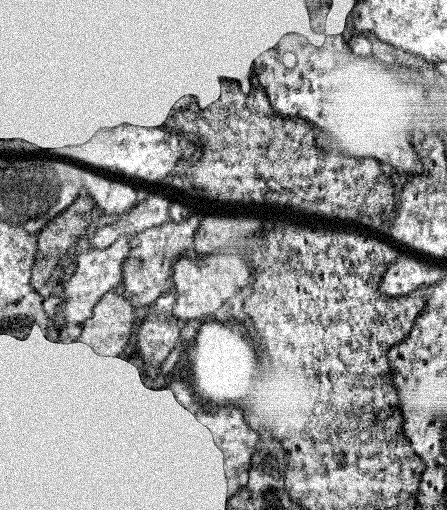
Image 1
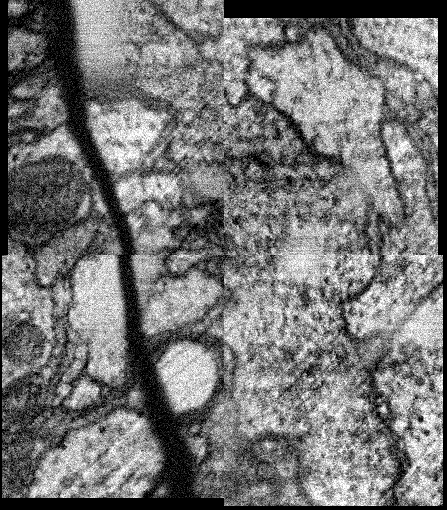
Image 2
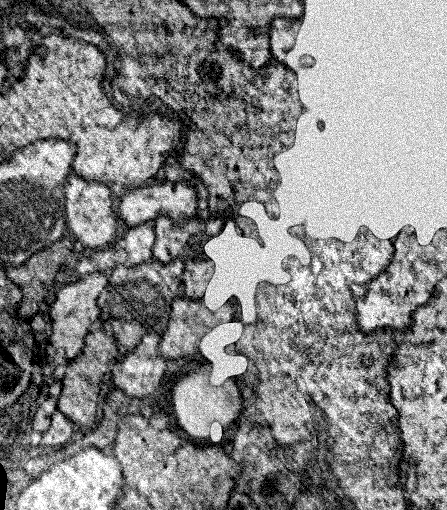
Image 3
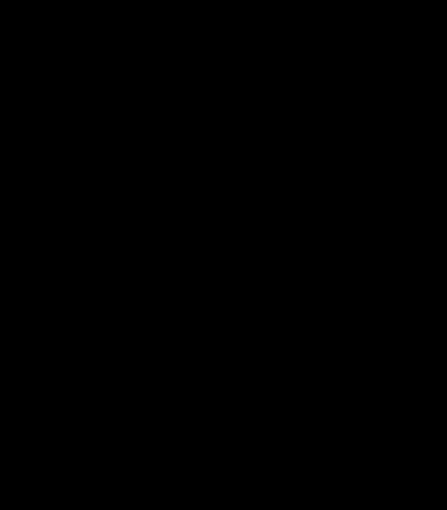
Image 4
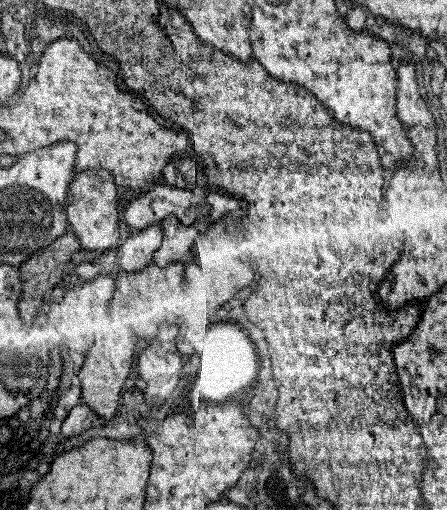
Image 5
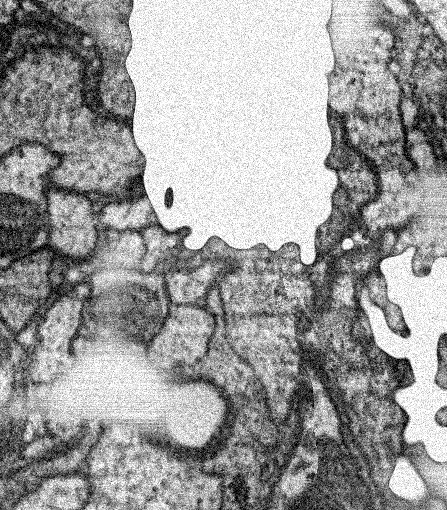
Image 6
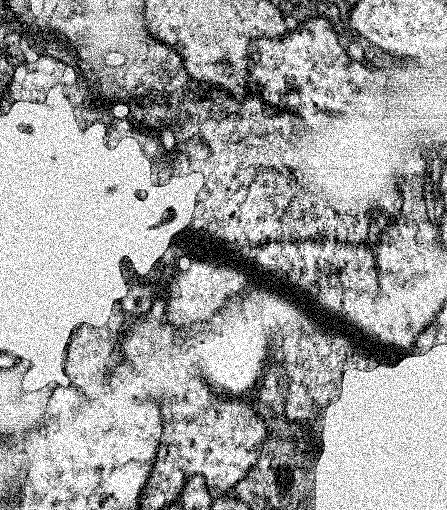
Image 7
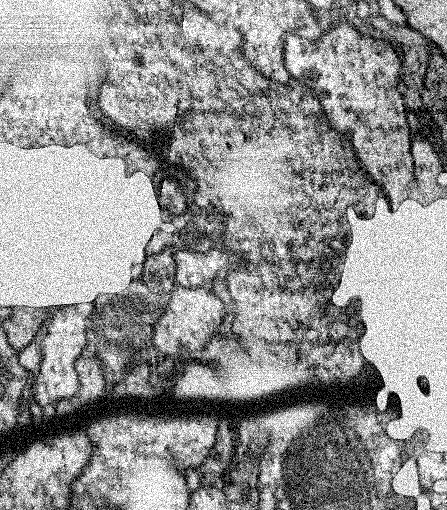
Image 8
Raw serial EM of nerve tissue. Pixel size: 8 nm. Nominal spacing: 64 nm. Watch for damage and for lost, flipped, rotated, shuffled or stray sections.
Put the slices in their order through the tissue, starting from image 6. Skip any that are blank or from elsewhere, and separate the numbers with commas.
6, 8, 3, 2, 7, 5, 1

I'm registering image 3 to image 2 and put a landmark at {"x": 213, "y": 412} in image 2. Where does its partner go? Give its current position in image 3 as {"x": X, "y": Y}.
{"x": 244, "y": 432}

